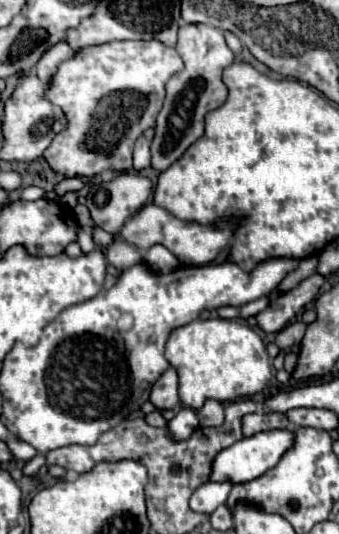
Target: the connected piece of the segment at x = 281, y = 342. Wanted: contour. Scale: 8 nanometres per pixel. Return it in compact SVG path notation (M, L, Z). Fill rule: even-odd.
M293 322L293 324L289 324L287 328L283 328L279 334L277 334L277 338L275 338L275 344L281 348L281 350L289 350L291 346L295 346L295 344L301 344L301 340L303 340L303 336L305 336L305 324L303 322Z

